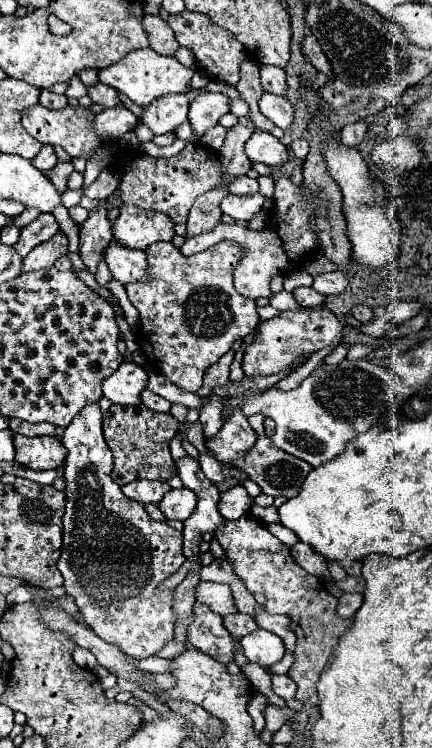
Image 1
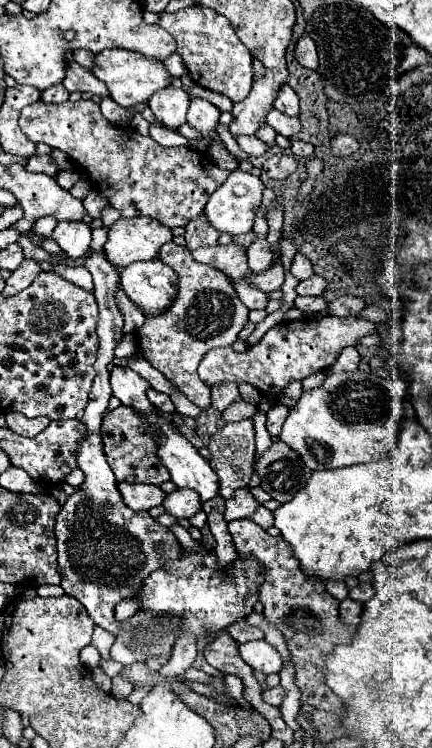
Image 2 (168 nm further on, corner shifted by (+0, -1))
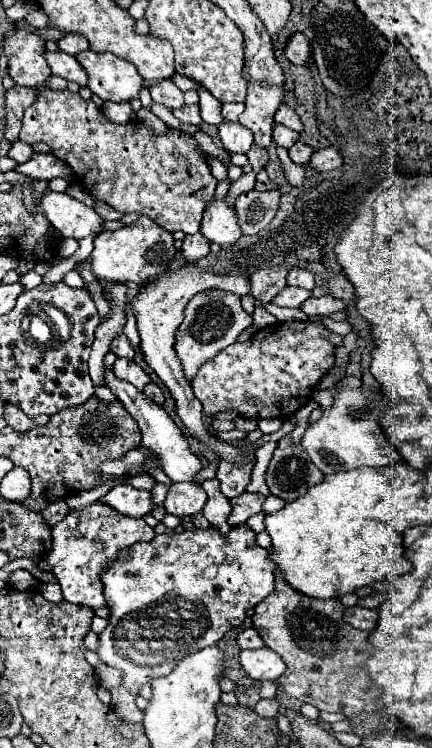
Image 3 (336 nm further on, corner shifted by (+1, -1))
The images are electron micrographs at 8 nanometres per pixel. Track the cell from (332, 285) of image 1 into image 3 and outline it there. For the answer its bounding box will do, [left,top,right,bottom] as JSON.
[273,286,311,308]

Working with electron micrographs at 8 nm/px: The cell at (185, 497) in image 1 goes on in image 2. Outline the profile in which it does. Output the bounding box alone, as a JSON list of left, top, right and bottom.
[162,488,202,518]

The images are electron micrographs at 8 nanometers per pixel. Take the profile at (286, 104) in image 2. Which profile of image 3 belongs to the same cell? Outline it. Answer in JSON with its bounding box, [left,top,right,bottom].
[275,104,303,132]

